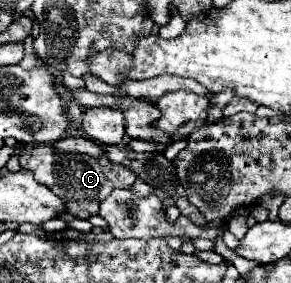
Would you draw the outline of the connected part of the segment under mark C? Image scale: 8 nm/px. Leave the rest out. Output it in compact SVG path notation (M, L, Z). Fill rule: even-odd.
M36 147L32 151L20 153L20 165L22 169L28 169L34 173L36 181L46 185L54 195L58 195L66 203L66 211L72 213L78 219L88 219L92 215L98 215L100 201L112 193L112 189L128 189L136 173L128 169L126 165L112 163L108 157L88 157L78 153L58 153L52 147Z

